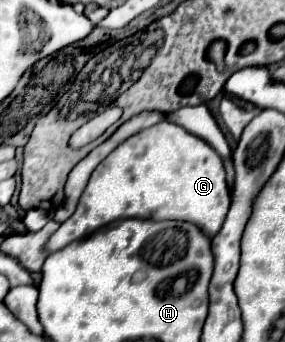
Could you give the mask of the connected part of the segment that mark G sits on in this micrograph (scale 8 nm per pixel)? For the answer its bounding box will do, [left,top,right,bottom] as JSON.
[48,121,230,253]

